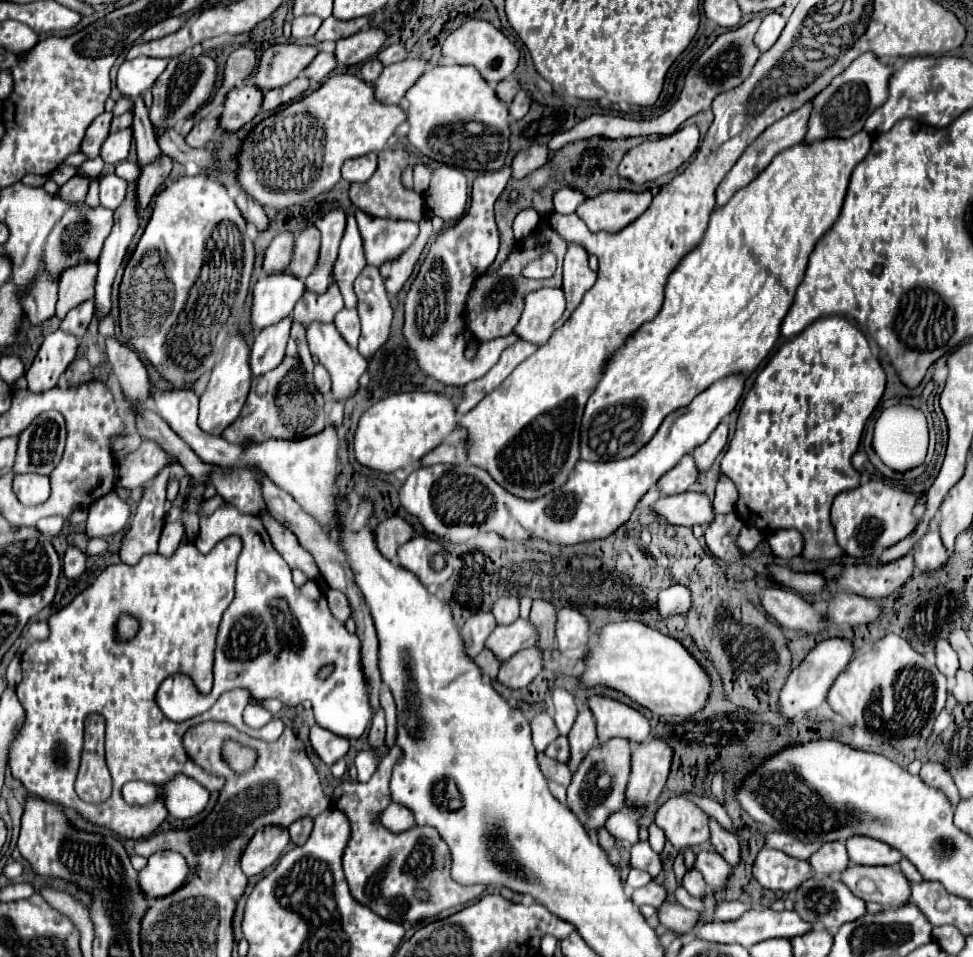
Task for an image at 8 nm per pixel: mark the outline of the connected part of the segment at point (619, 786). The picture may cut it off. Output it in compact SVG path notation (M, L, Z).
M612 738L606 744L592 748L568 786L568 808L576 814L588 832L602 828L610 814L624 810L624 792L630 776L630 742Z

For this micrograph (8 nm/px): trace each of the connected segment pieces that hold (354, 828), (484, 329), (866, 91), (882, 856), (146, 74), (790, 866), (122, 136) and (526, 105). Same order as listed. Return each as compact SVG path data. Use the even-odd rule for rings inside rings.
M392 746L368 782L360 784L346 780L338 784L330 802L334 808L344 812L350 822L350 840L342 854L342 868L350 894L374 914L384 916L384 920L398 922L408 930L422 920L434 918L442 910L474 902L482 896L484 886L462 886L450 878L450 850L434 828L414 826L408 832L392 834L382 824L372 822L372 818L378 818L392 802L388 790L390 772L400 758L402 750ZM418 886L430 892L430 900L422 902L414 896Z
M552 228L536 230L532 234L532 238L520 240L518 246L508 254L506 262L502 262L500 268L494 274L482 274L474 282L474 288L470 290L468 300L466 300L466 330L478 342L488 342L488 340L494 340L494 338L500 338L500 336L508 336L514 330L514 326L518 324L518 320L520 320L520 314L522 314L522 308L524 308L524 296L528 292L538 290L542 286L554 286L554 288L562 286L562 258L564 258L564 252L566 252L566 242ZM536 238L546 238L546 246L536 244ZM546 250L558 256L556 274L550 280L528 280L528 278L524 278L520 274L522 268L528 262L542 256Z
M874 54L858 56L842 74L838 74L828 88L812 100L808 132L802 144L812 144L826 138L850 138L864 128L866 118L888 98L888 80L894 68L882 64Z
M852 836L846 842L852 864L858 866L896 866L904 856L884 842L868 836Z
M134 58L134 60L126 60L118 68L116 86L118 86L118 90L124 96L138 98L146 90L152 88L156 78L166 70L166 64L168 64L168 60L160 60L160 58Z
M764 848L754 862L754 876L764 888L782 890L788 894L800 888L812 876L812 868L810 862Z
M132 128L114 132L114 134L110 134L110 136L106 138L106 142L102 144L100 156L102 156L102 160L108 162L108 164L118 164L118 162L122 162L122 160L128 156L130 144L132 144Z
M520 90L520 92L516 94L516 98L514 98L514 102L510 104L510 118L512 118L512 120L524 118L524 116L528 114L528 110L530 110L530 104L532 104L530 96L528 96L524 90Z

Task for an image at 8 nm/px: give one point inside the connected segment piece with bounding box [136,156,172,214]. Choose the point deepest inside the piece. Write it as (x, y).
(153, 175)

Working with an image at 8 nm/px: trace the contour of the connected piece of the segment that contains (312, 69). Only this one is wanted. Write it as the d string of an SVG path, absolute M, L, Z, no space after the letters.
M318 52L316 58L306 66L304 76L310 82L322 82L336 68L336 58L332 52Z

